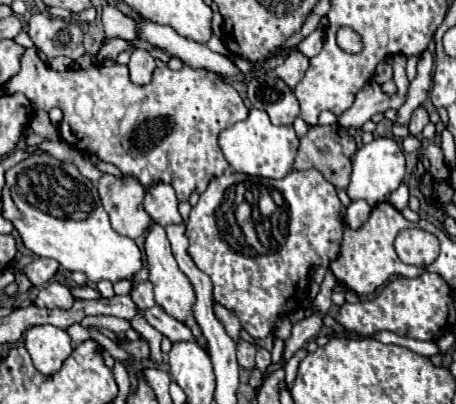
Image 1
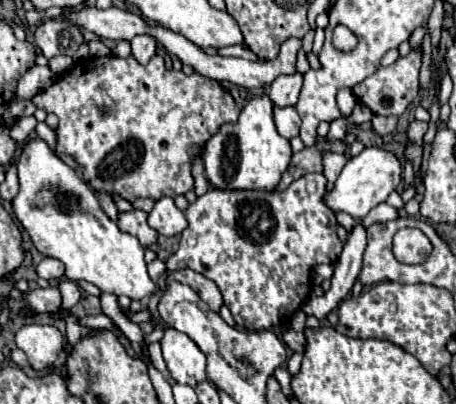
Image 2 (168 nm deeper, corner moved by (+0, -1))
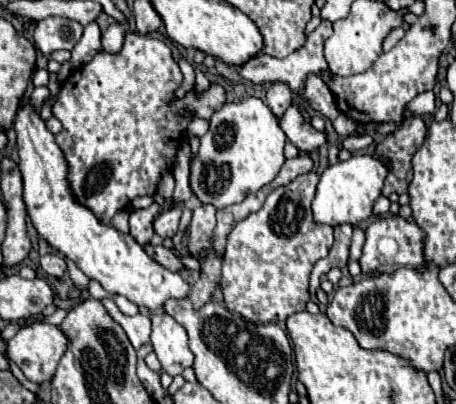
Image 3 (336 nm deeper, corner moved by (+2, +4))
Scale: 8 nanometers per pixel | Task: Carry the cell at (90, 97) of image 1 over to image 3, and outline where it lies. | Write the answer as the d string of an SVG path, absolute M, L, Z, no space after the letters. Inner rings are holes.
M135 32L125 34L121 52L107 54L97 52L93 60L77 68L63 84L53 104L53 116L61 120L63 130L55 136L59 148L63 150L69 164L69 182L77 200L91 208L93 214L109 224L117 210L123 210L137 196L151 196L157 192L157 184L163 174L173 170L179 144L193 118L209 120L225 104L225 88L211 84L205 92L197 92L195 86L179 100L175 100L175 90L183 84L183 74L171 56L165 42L139 36Z

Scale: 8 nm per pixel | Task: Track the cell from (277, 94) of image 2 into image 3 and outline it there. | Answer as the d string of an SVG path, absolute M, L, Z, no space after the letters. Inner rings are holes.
M273 82L267 90L267 104L273 110L273 114L279 118L285 114L285 110L293 102L293 92L285 82Z

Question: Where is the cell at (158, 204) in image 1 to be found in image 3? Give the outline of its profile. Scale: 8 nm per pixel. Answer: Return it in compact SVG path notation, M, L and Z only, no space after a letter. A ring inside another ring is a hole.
M171 208L171 210L163 210L155 222L153 228L161 238L171 238L177 230L179 230L179 220L181 220L181 208Z

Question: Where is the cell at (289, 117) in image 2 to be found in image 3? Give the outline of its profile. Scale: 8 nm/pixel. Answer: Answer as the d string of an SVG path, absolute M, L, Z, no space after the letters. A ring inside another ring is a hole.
M289 106L289 110L279 118L279 126L301 152L309 154L327 144L327 132L317 132L311 124L307 124L295 106Z

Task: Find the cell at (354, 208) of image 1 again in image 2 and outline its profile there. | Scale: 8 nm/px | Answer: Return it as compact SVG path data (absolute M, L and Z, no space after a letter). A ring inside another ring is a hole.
M357 223L343 247L343 253L339 255L335 263L335 275L331 279L331 289L323 297L311 297L303 311L307 315L315 315L317 319L325 319L329 311L333 311L353 289L353 283L361 271L361 257L367 245L365 229L361 223Z

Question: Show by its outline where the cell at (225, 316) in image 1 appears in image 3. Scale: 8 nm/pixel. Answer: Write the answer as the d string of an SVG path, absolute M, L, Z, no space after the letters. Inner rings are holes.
M145 246L145 250L147 250L147 254L151 256L151 258L155 258L155 262L159 262L161 266L165 266L167 270L173 270L173 272L181 272L181 270L185 270L185 264L181 262L181 258L177 258L169 248L165 248L165 246Z

